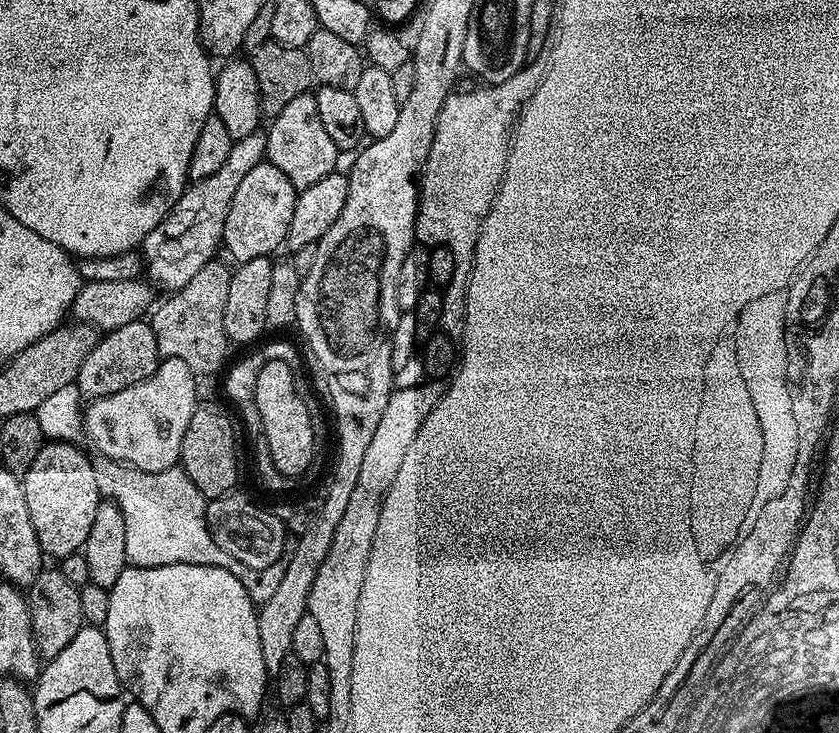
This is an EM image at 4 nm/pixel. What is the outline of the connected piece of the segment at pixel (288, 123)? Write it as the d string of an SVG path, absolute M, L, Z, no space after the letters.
M311 91L293 98L282 109L282 114L271 117L269 128L266 128L267 163L278 166L296 189L314 186L314 182L326 178L326 174L337 171L338 153L334 141L322 127L322 117L318 114L318 102Z

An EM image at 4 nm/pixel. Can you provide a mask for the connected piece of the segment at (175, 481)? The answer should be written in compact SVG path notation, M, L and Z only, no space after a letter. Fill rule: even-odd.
M100 458L95 461L98 490L125 518L126 558L133 568L157 568L167 564L197 564L230 570L250 594L252 603L259 606L270 602L286 575L287 559L281 558L274 566L254 570L226 554L208 529L206 498L190 482L183 467L177 466L161 472L143 472L121 464L119 460Z

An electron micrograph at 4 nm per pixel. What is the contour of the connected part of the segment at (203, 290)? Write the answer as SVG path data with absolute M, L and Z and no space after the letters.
M213 258L206 262L206 266L202 266L202 270L198 270L198 274L194 274L194 278L190 278L190 282L186 282L184 288L175 289L169 295L172 296L169 300L161 304L159 301L155 305L150 323L161 357L169 356L186 362L186 366L190 366L193 374L200 378L225 367L224 359L228 356L230 341L226 334L224 315L232 274L231 267L227 268L220 258Z

